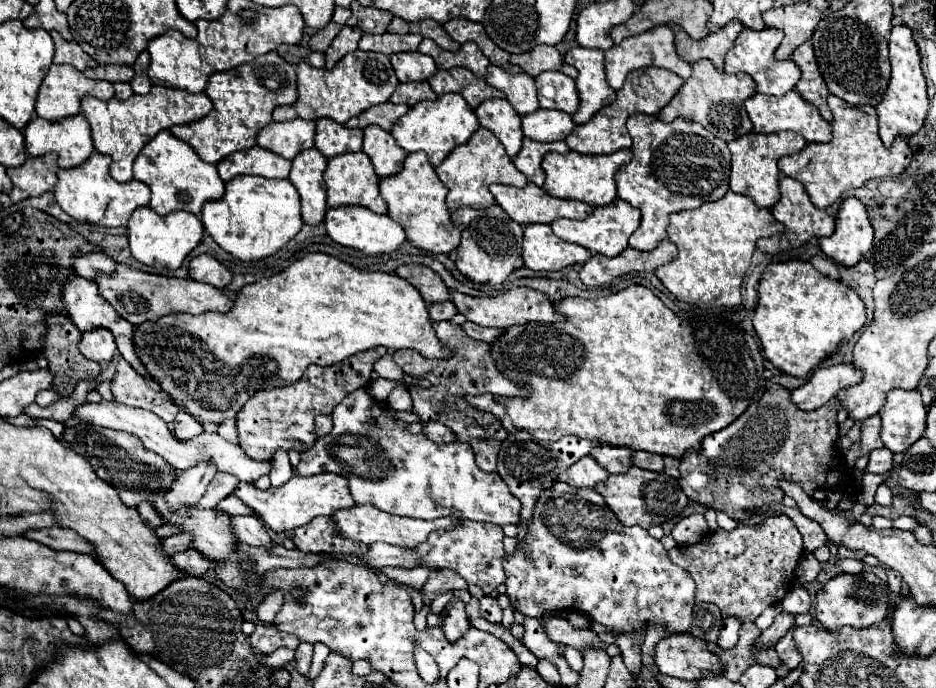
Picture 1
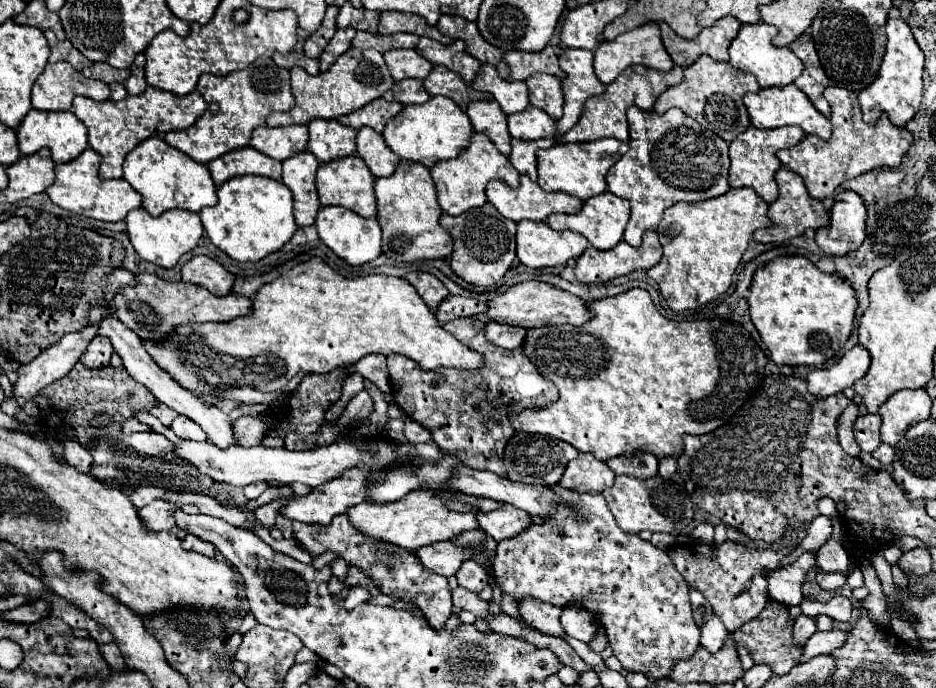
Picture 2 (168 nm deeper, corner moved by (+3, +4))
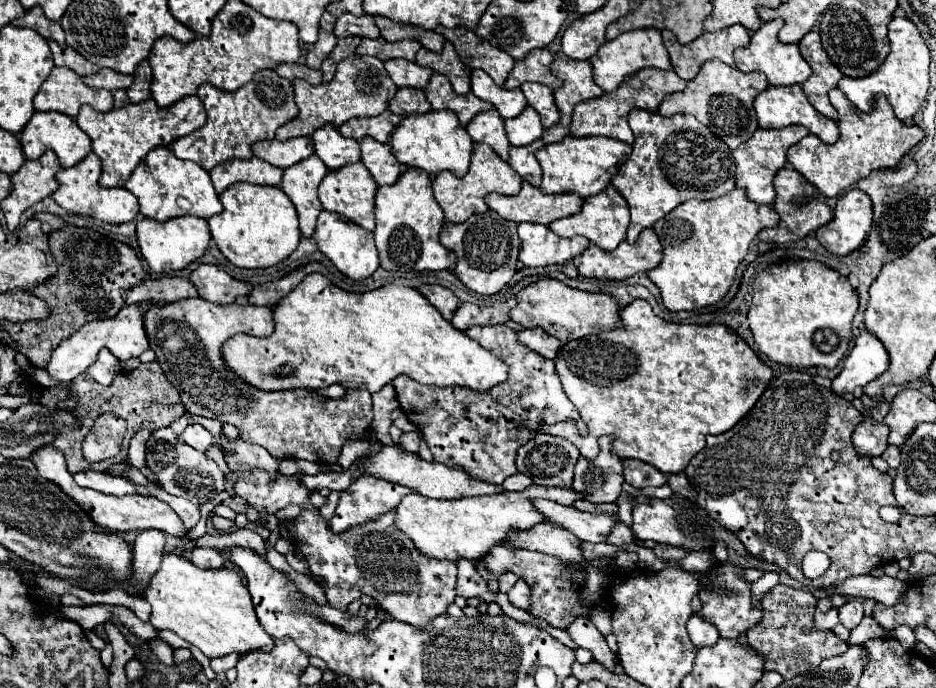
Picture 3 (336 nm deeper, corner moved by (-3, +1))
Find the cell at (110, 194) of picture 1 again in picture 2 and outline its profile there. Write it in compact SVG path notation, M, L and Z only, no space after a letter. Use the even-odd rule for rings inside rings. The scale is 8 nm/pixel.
M88 147L74 161L54 167L56 181L52 187L46 189L46 193L52 199L52 203L56 203L62 209L74 211L78 215L84 215L90 219L100 219L100 221L114 221L114 223L122 221L122 219L126 219L126 215L132 209L138 209L142 205L140 195L136 195L136 191L124 179L102 181L98 177L98 165L100 165L100 155Z

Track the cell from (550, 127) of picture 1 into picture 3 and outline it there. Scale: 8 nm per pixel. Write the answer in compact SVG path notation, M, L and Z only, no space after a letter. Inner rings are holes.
M528 106L520 116L506 120L506 134L512 146L526 146L542 138L544 126L538 114L534 114L534 110L530 110Z

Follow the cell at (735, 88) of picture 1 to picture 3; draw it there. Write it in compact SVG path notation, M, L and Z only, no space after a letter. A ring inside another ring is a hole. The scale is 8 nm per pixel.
M708 60L700 68L696 78L688 82L684 92L670 94L662 100L658 112L662 116L672 116L672 114L680 114L680 112L692 114L698 122L706 124L718 138L722 138L734 150L756 132L758 122L756 122L752 102L766 88L768 88L768 82L762 72L744 74L738 68L728 66L720 60Z

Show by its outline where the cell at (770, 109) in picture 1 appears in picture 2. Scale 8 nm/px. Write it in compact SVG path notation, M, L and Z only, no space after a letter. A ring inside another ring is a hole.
M794 85L768 87L768 89L760 89L758 93L748 93L748 95L744 95L744 105L748 109L752 125L758 127L758 129L774 129L774 127L782 127L782 125L798 125L806 133L818 135L824 141L830 139L830 135L832 135L830 121Z

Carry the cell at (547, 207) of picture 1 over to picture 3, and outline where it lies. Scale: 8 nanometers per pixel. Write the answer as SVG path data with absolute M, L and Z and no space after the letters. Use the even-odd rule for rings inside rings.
M524 182L520 194L516 196L488 194L486 204L490 206L490 210L498 212L504 220L512 220L516 224L520 222L550 224L558 218L576 214L582 208L584 200L578 194L544 194L540 188Z

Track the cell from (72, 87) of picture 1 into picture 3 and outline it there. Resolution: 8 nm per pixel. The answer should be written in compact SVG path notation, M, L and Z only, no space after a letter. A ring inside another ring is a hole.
M54 66L50 76L42 82L36 98L34 110L46 112L56 110L68 116L76 116L82 104L90 104L98 112L108 112L112 108L112 92L94 90L74 74L74 70Z

